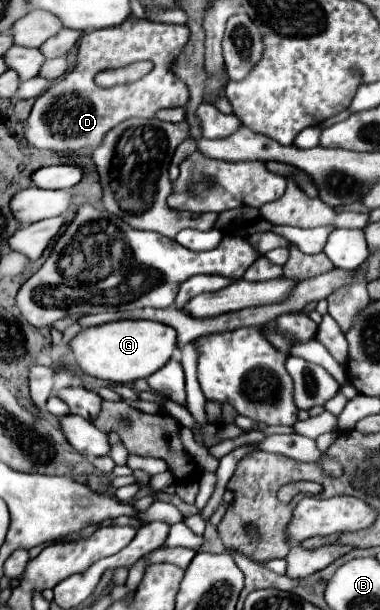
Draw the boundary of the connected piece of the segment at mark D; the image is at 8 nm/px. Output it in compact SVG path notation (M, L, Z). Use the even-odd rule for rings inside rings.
M129 17L125 19L125 23L117 25L117 27L107 27L107 29L97 29L91 33L85 33L79 41L77 47L77 61L75 67L65 73L57 85L51 83L47 91L43 91L33 109L31 115L27 119L27 129L25 129L25 139L29 145L37 147L37 149L49 149L49 151L59 151L59 153L77 153L81 149L95 149L103 143L105 135L117 127L119 123L131 119L131 117L153 117L155 111L165 109L165 107L183 107L189 99L189 91L185 87L185 83L181 83L175 75L169 73L169 65L173 63L173 59L181 53L183 45L189 39L189 29L185 25L169 25L169 23L155 23L149 19L139 19L139 17ZM137 61L151 61L155 67L141 77L135 83L127 83L127 85L115 85L109 89L99 87L93 77L99 71L111 69L111 67L127 67L131 63Z

